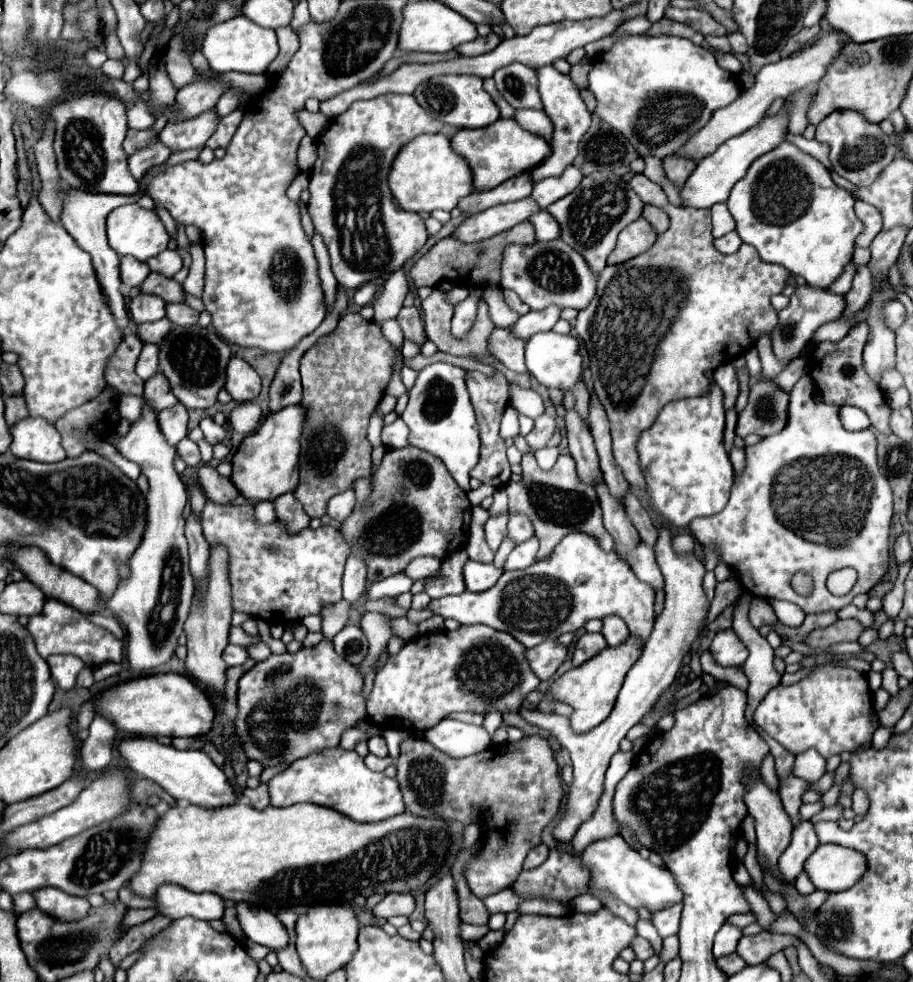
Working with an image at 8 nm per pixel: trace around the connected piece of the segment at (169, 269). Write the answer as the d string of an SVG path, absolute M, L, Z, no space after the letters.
M167 248L159 256L153 256L151 260L147 260L147 266L151 268L151 272L159 272L167 278L173 278L175 272L183 268L183 262L173 248Z

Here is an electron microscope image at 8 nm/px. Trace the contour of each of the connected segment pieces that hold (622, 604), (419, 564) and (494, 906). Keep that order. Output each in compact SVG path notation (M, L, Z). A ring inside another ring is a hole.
M575 532L565 536L557 548L551 552L551 556L535 562L533 566L525 570L515 572L503 572L499 582L489 588L487 592L463 592L457 596L445 596L439 600L429 602L429 610L443 618L453 618L459 624L485 624L495 630L503 630L511 634L515 640L519 640L525 648L533 648L541 644L543 640L557 638L565 632L579 630L587 620L591 618L605 618L609 614L617 614L627 622L627 628L631 634L639 636L643 642L649 638L655 622L655 590L649 584L643 584L629 568L629 564L617 554L617 552L603 552L599 548L599 540L593 536L587 536L583 532Z
M425 556L425 558L415 558L407 568L405 568L405 574L411 578L411 580L421 580L421 578L427 578L427 576L433 576L441 566L441 560L437 558L431 558L431 556Z
M505 888L505 890L497 892L497 894L487 896L483 900L483 904L487 906L489 914L497 914L497 912L505 912L507 914L507 912L513 912L523 900L525 900L525 896L515 894L511 888Z

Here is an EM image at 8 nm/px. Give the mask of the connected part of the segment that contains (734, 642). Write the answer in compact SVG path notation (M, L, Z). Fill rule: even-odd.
M733 630L717 632L709 650L719 666L741 666L747 660L747 648Z

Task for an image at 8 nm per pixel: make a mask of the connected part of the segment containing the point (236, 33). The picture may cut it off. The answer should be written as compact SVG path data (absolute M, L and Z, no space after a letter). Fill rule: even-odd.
M239 14L231 20L225 20L223 24L215 24L207 30L207 36L201 44L201 52L207 58L211 70L215 72L245 72L245 74L263 74L267 72L269 64L277 58L279 46L275 30L257 26L255 22L247 20L247 16Z

